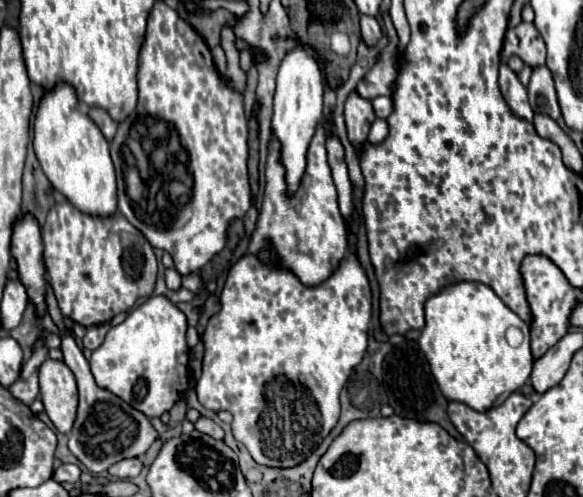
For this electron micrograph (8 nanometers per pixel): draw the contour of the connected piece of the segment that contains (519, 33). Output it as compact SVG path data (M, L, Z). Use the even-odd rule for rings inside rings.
M519 23L515 29L507 31L501 59L507 61L511 55L521 57L525 61L525 65L529 65L531 69L545 65L547 49L545 49L545 41L539 35L539 31L535 29L535 25Z

